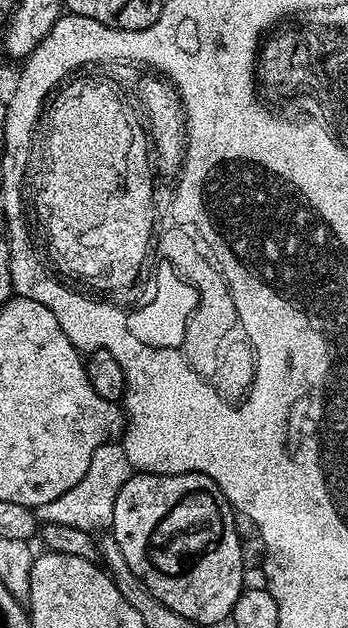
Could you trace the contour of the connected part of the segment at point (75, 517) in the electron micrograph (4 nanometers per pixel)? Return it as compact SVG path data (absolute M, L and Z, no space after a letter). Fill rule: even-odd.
M116 441L103 443L94 451L90 466L82 480L62 493L62 496L35 508L36 518L41 524L54 523L87 531L95 531L94 529L100 527L109 528L111 526L109 516L113 511L114 501L117 500L118 493L133 471L131 459L126 457L123 444Z

